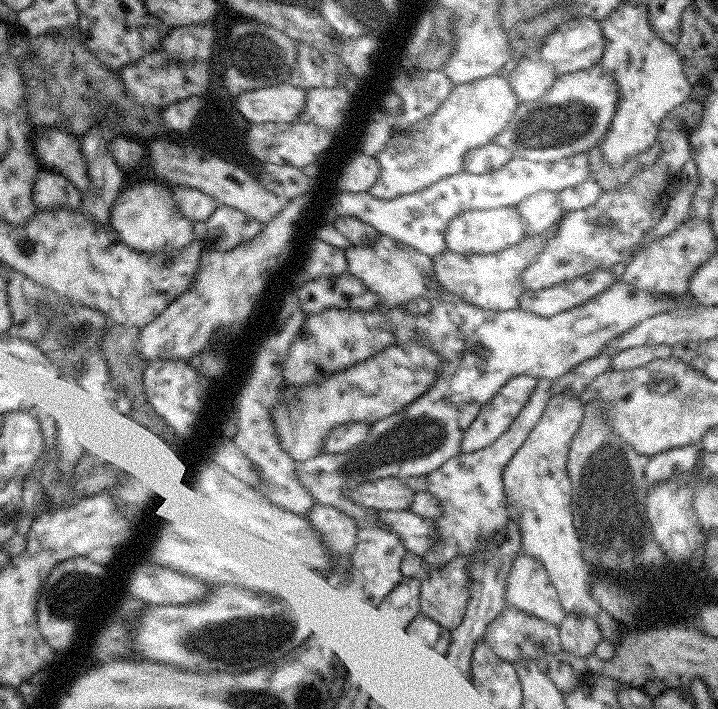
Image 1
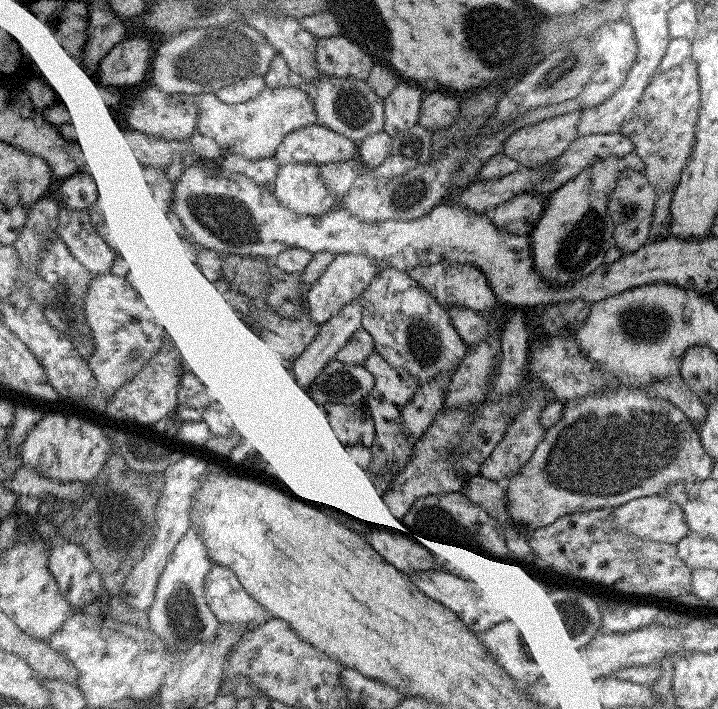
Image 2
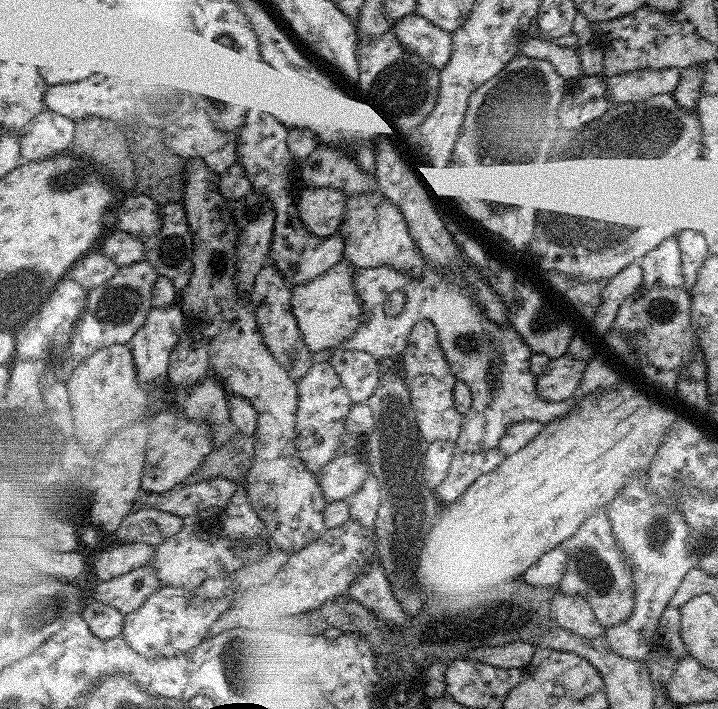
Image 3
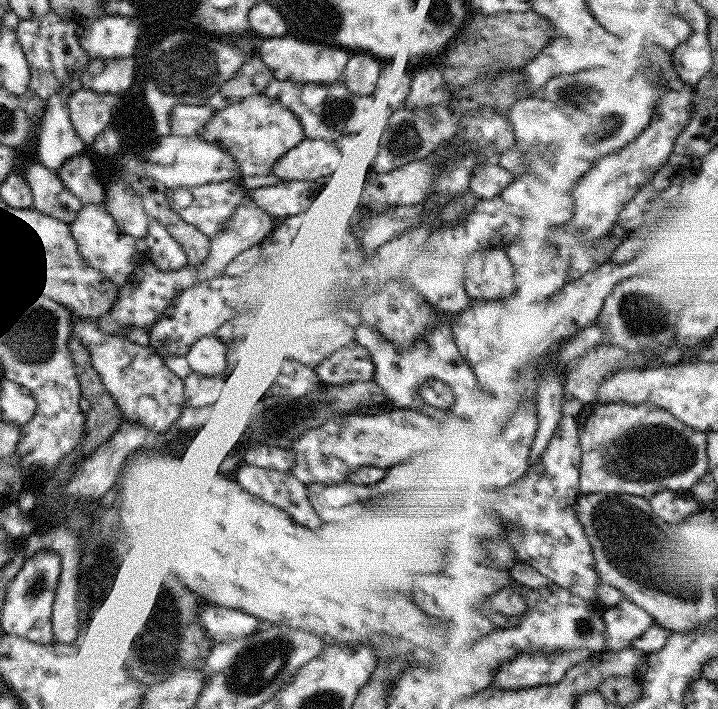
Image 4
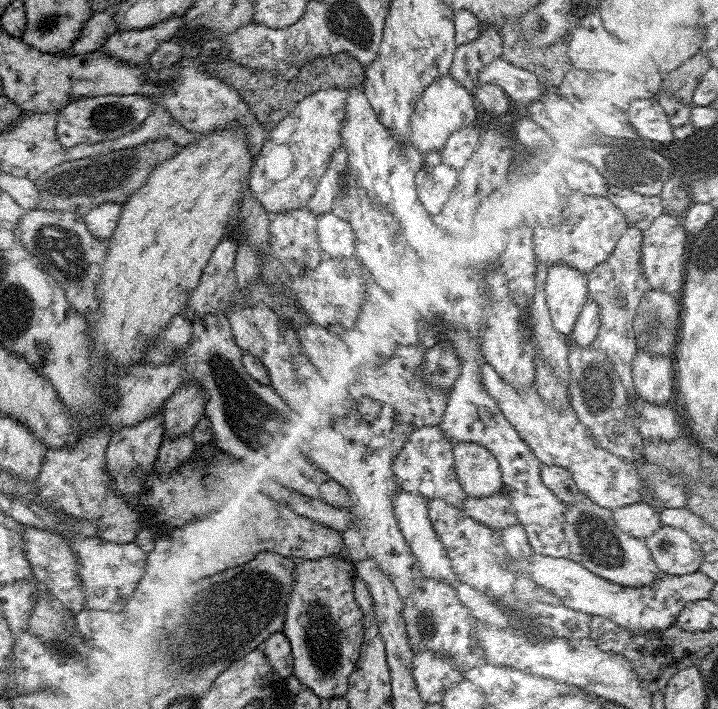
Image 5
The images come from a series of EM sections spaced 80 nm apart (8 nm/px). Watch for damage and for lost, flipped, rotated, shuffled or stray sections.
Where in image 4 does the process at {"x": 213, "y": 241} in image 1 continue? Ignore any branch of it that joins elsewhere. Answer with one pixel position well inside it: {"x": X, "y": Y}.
{"x": 166, "y": 253}

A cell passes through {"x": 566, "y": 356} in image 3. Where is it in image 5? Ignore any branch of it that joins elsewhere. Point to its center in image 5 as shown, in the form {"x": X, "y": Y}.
{"x": 186, "y": 410}

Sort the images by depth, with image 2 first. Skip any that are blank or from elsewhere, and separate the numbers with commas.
2, 3, 4, 5, 1

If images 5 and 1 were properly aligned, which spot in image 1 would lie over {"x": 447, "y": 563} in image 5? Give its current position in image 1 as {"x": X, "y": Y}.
{"x": 601, "y": 266}

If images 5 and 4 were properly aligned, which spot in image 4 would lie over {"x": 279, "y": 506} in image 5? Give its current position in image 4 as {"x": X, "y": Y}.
{"x": 535, "y": 485}

